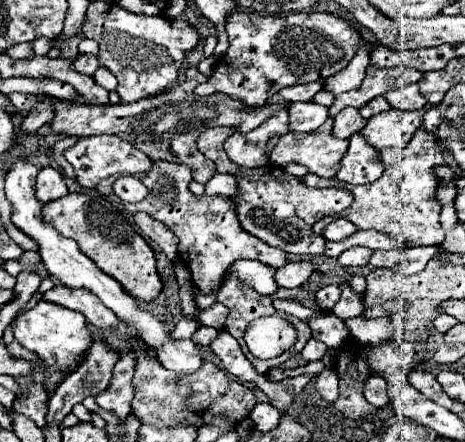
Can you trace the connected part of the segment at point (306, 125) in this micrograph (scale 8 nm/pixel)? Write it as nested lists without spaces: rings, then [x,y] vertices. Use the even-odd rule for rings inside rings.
[[[314,101],[290,103],[288,113],[290,113],[290,131],[296,133],[310,133],[328,119],[328,107],[318,105]]]

